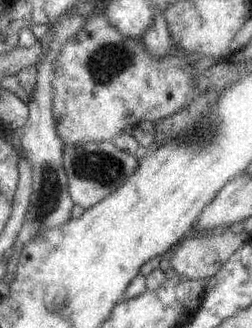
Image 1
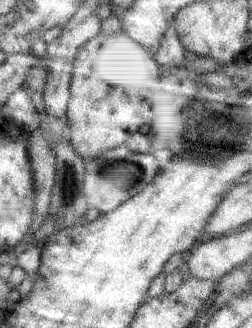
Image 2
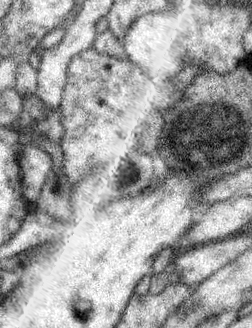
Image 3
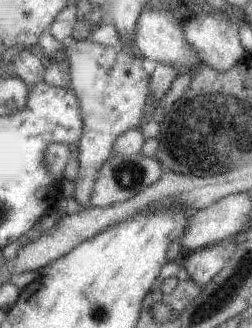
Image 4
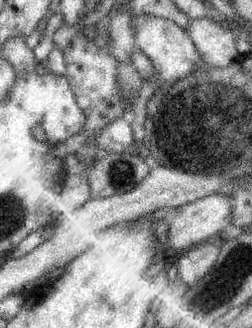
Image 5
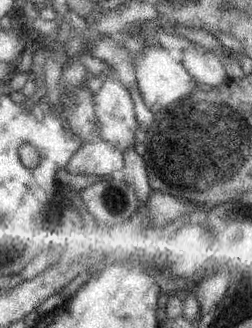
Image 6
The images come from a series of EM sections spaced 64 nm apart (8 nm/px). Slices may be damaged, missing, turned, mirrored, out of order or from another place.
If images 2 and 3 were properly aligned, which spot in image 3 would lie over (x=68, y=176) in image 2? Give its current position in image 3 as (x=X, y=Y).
(x=53, y=184)

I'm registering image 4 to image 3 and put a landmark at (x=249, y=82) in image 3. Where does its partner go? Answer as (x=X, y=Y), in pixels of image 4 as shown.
(x=250, y=75)

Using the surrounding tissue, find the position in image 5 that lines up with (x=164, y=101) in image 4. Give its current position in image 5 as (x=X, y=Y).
(x=159, y=96)

